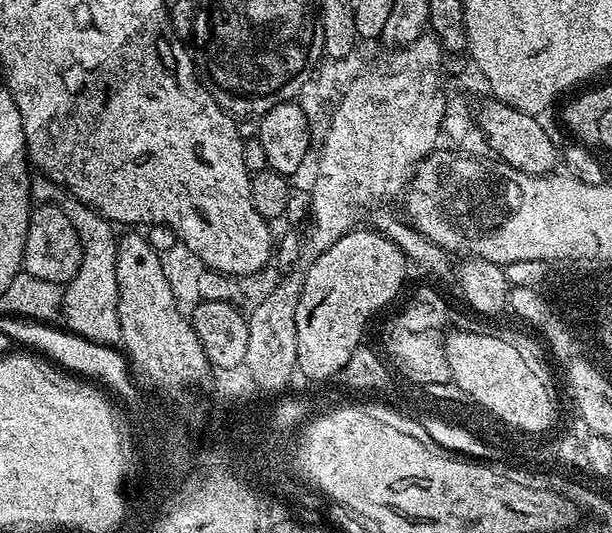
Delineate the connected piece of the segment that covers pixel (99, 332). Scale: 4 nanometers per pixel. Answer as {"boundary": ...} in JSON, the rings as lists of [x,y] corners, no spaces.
{"boundary":[[[37,172],[32,175],[29,183],[29,193],[34,199],[40,200],[45,204],[60,204],[67,220],[71,220],[71,228],[81,241],[81,264],[79,272],[64,287],[65,305],[63,307],[63,322],[67,330],[79,337],[85,337],[95,344],[116,347],[121,340],[121,329],[119,328],[119,292],[117,291],[117,281],[115,280],[115,260],[117,259],[118,235],[113,235],[115,230],[114,223],[108,222],[99,212],[95,212],[90,206],[85,206],[77,198],[68,197],[61,187],[52,182],[48,176]]]}

